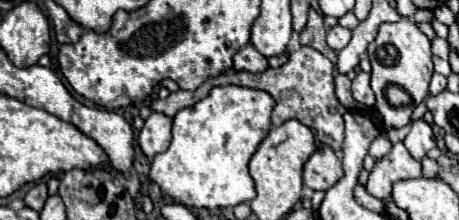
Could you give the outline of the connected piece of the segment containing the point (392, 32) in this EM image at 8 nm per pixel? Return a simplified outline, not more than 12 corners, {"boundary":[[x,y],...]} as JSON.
{"boundary":[[409,19],[369,43],[371,89],[387,127],[429,93],[431,45]]}

